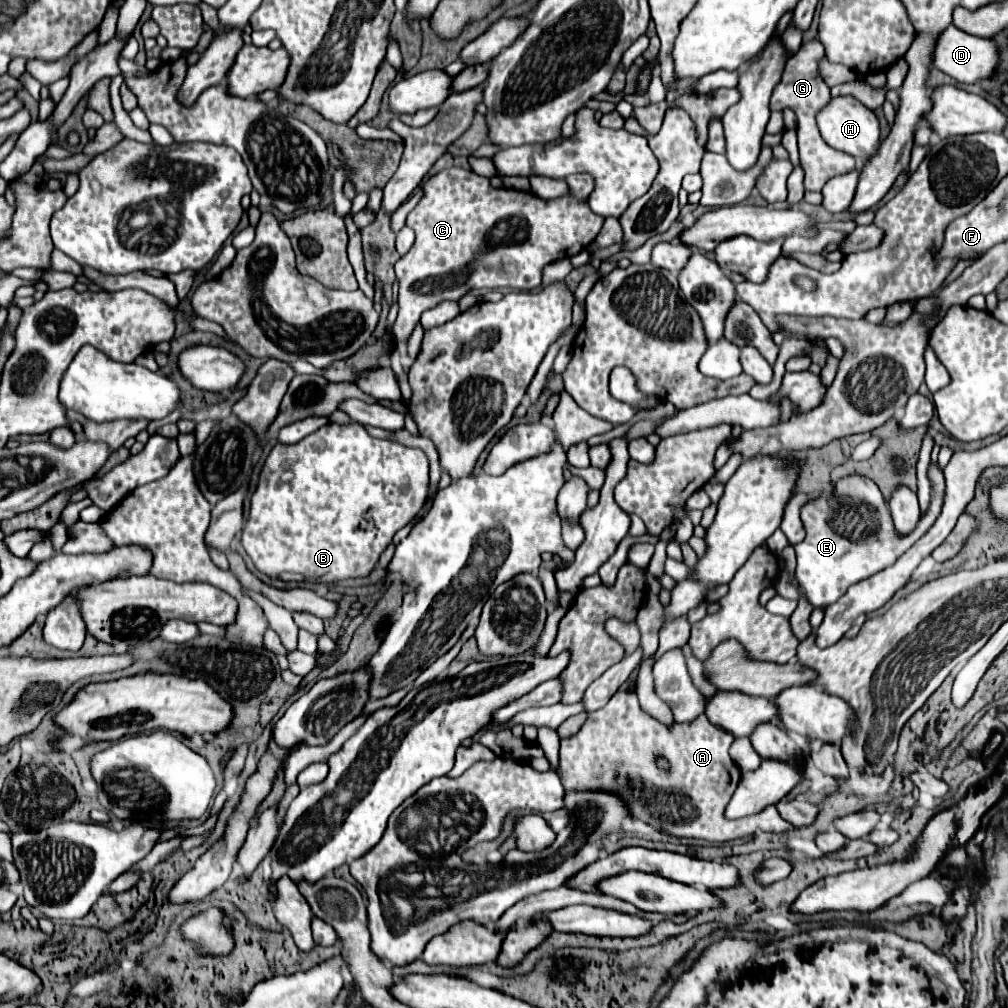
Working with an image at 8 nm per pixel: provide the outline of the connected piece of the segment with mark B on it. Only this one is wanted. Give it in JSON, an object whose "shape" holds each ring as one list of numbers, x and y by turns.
{"shape":[[328,422,296,444,286,446,278,442,274,446,250,498,250,514,244,520,240,542,256,570,270,578,284,582,304,582,304,574,306,582,366,578,392,542,392,536,424,506,428,496,428,470,428,456,420,448,372,438,360,424,340,426]]}

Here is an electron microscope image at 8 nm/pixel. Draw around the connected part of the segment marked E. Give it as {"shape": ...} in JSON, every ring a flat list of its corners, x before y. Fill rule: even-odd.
{"shape":[[938,466,928,468,928,478,932,482,932,490,936,490,936,496,932,496,930,510,926,512,926,516,920,518,918,528,914,528,910,536,898,536,894,532,888,504,878,492,878,486,864,476,856,478,852,484,848,482,850,496,842,496,842,490,846,488,842,488,842,480,840,480,836,484,836,492,830,498,814,500,802,508,802,524,804,524,806,537,796,544,796,558,798,558,796,582,798,582,800,596,806,598,812,604,812,608,824,610,828,604,836,602,842,594,846,594,850,584,856,584,858,580,864,580,870,574,882,570,882,562,886,568,886,560,888,566,894,564,894,560,902,556,902,552,906,552,910,544,914,544,922,534,926,534,926,530,934,524,942,508,942,496,944,496,944,480],[832,520,838,520,838,526,832,526]]}

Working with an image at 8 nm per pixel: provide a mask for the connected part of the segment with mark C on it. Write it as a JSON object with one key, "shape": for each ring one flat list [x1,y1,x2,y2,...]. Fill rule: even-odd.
{"shape":[[448,168,426,182,422,182,422,198,414,206,414,210,406,216,406,226,416,232,416,242,408,254,404,254,396,262,396,278,400,284,398,290,398,318,386,330,382,338,368,340,356,354,332,362,328,368,318,370,306,362,294,362,296,374,320,374,330,382,350,382,356,384,364,372,380,368,380,356,390,354,398,344,408,342,414,332,420,314,438,306,442,300,460,300,466,292,474,288,514,288,514,290,534,290,542,284,542,270,546,264,556,262,560,258,570,258,592,244,598,236,604,218,594,214,586,200,594,188,594,178,590,174,574,174,566,178,572,196,556,198,556,200,540,200,536,194,526,194,508,188,494,188,486,176,480,176,472,170,464,168]]}

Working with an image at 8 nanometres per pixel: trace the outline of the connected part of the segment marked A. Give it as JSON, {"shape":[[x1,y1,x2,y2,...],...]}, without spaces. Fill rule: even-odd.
{"shape":[[616,692,604,708,590,712,588,722,576,736,560,740,560,778,566,790,608,790,626,798,634,818,660,826,674,836,730,842,750,838,756,832,794,830,776,806,740,820,724,818,724,808,741,778,728,754,732,742,734,736,714,726,706,716,698,716,694,724,668,728,642,712,636,692],[660,754,670,762,670,774,656,766]]}

